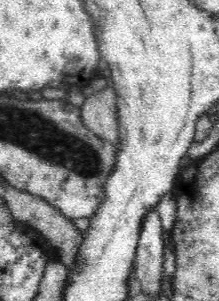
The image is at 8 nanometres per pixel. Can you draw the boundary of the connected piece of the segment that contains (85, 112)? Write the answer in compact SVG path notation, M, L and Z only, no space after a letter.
M109 84L104 90L87 96L81 108L81 118L92 133L101 140L119 144L119 122L117 122L116 93Z

